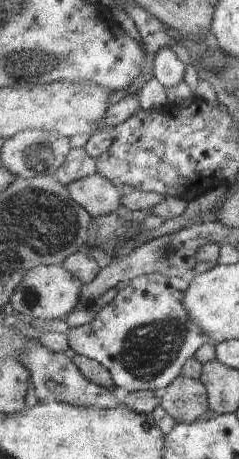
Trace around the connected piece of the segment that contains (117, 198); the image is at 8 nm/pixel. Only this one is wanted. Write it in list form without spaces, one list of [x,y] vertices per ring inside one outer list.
[[[100,173],[74,181],[66,187],[69,189],[70,196],[93,218],[125,211],[121,205],[121,189],[114,186]]]

